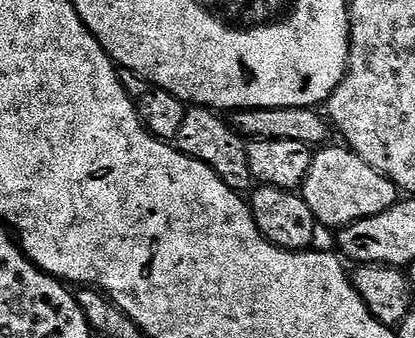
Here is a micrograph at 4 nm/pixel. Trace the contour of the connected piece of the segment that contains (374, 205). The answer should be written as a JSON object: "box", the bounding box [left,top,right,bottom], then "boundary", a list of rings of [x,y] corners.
{"box":[301,146,397,230],"boundary":[[[323,146],[312,155],[311,169],[303,183],[301,195],[318,223],[325,229],[342,230],[365,218],[389,210],[397,202],[397,189],[388,176],[383,176],[369,162],[346,146]]]}

